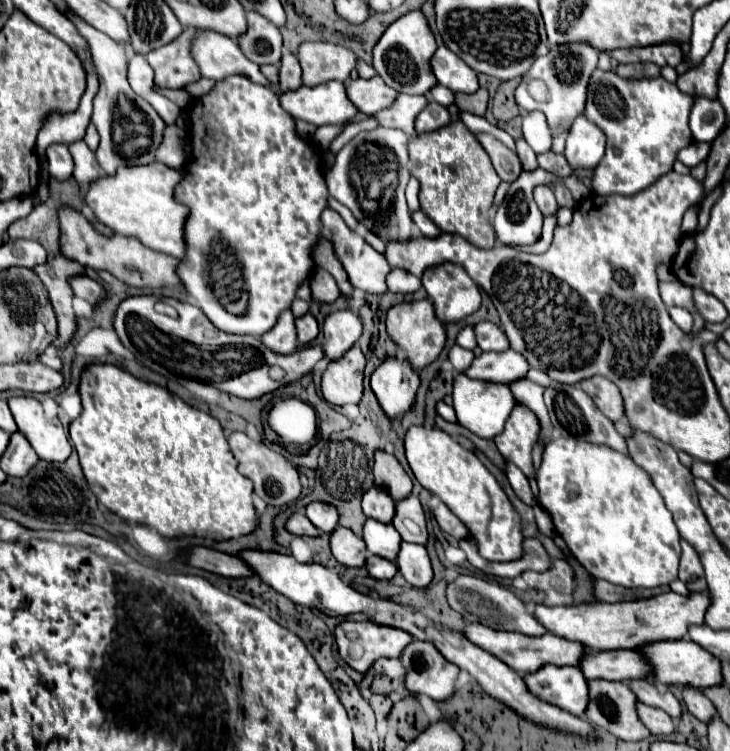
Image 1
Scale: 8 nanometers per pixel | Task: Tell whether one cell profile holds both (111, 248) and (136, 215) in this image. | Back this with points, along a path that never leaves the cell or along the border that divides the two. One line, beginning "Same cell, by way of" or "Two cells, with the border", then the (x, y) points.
Two cells, with the border (113, 234), (135, 237), (140, 243), (152, 249), (152, 251), (165, 253), (179, 260)

